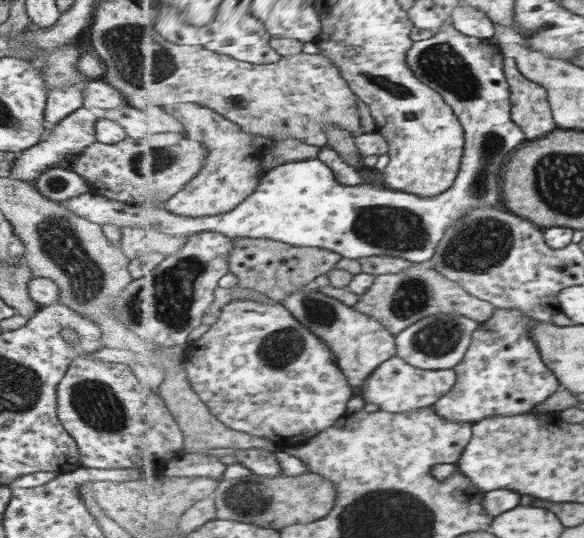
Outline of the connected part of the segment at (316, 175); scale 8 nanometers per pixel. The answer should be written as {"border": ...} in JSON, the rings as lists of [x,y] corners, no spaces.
{"border":[[[452,22],[445,23],[433,37],[415,42],[407,53],[407,62],[415,76],[425,84],[431,85],[454,108],[455,114],[466,130],[466,145],[462,159],[461,171],[454,182],[454,187],[443,195],[433,198],[419,198],[413,194],[395,191],[386,186],[373,186],[371,183],[349,187],[338,184],[332,169],[325,161],[303,160],[283,164],[279,168],[266,171],[257,191],[233,211],[223,215],[186,217],[165,208],[151,205],[133,205],[93,195],[91,192],[77,195],[69,200],[57,202],[68,211],[89,222],[103,226],[115,224],[123,230],[137,227],[147,221],[156,224],[156,228],[169,235],[189,236],[199,232],[221,232],[230,236],[251,237],[252,239],[273,239],[300,247],[317,247],[342,254],[347,259],[361,259],[367,256],[395,256],[405,258],[414,264],[428,264],[434,259],[439,243],[457,219],[466,217],[474,208],[489,208],[501,204],[502,173],[511,155],[527,142],[526,133],[514,122],[512,103],[509,100],[509,82],[503,72],[503,52],[493,39],[470,37],[463,34]]]}

